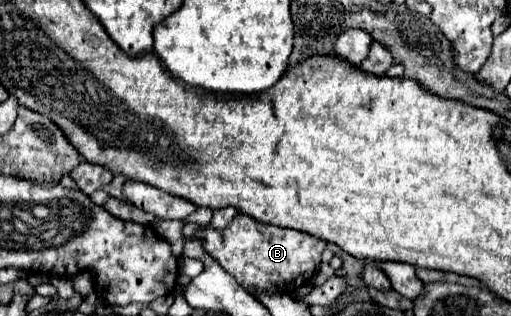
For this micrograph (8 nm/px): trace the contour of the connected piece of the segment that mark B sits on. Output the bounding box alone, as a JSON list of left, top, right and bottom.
[197,215,327,293]

